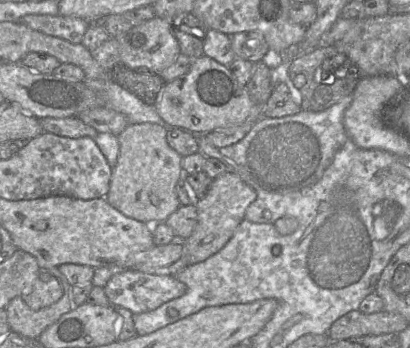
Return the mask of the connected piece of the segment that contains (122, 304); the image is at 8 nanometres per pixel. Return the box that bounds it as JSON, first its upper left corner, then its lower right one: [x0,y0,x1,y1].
[104,268,187,314]

